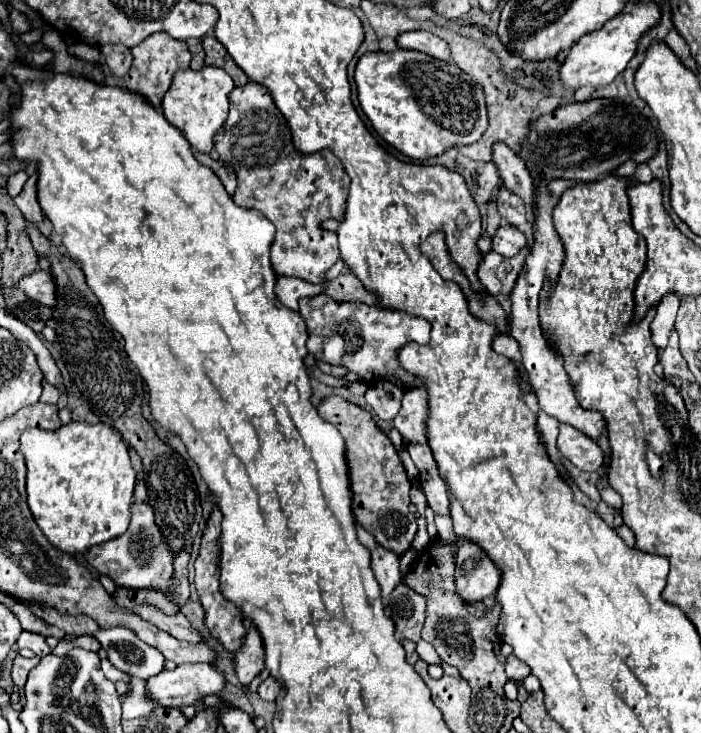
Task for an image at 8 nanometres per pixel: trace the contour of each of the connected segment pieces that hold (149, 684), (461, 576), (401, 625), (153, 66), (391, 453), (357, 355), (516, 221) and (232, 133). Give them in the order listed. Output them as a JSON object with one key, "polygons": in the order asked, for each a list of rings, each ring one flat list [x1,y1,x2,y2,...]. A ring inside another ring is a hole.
{"polygons":[[[180,664,174,670,162,670,158,676,150,676,146,680,146,698,156,706,188,706,198,704,202,696,220,694,224,686,224,676,214,670,210,664]],[[462,542,456,554,456,592,466,604,482,602,498,588,498,568,474,542]],[[398,584,390,594,388,614,396,624,396,638,420,642,420,632,424,624,424,610,426,610,426,596]],[[164,32,152,34,150,38,146,38,144,42,140,42,138,46,134,46,134,48,132,48,132,56,134,56,132,66,130,66,128,74,124,76,126,88,132,90,132,92,138,92,138,94,142,94,142,96,146,96,148,102,150,102,154,108,160,108,162,98,164,98,164,94,168,92,168,88,170,88,170,84,172,84,172,76,174,76,178,70,190,68,190,52,188,52,186,42,174,40,174,38,166,36]],[[330,396,318,406,318,414,334,424,346,440,346,458,350,464,350,482,354,492,354,516,356,522,368,530,378,544,394,554,402,556,410,550,412,540,416,536,418,524,416,516,408,510,410,506,410,480,406,476,406,468,396,454,390,438,376,426,370,412,364,408,346,402,340,396]],[[324,294,302,298,300,314,306,318,310,328,306,348,316,360,340,364,370,384,394,378,394,382,404,390,414,386,414,378,398,364,398,350,408,342,426,344,430,340,430,324,424,318,382,310,362,302,336,302]],[[500,186,500,192,498,192,498,198,496,198,496,204,498,204,498,212,500,216,520,228,522,232,528,232,528,212,526,212,526,206,522,204,522,200,518,200,518,196,514,196,512,192,508,192,504,186]],[[254,82,230,92,230,116,218,136,214,136,214,148,220,160,236,170,238,188,232,200,242,208,262,212,276,226,272,244,274,272,278,276,296,276,312,284,322,284,326,280,326,270,340,258,336,232,322,228,324,220,342,218,346,208,350,178,340,160,330,150,320,150,316,154,296,152,288,124,274,106,272,96,264,86],[244,114,258,114,258,122,252,122,248,136,238,132,242,130]]]}

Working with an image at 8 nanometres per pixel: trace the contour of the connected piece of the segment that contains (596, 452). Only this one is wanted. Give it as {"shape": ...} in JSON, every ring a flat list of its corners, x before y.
{"shape":[[560,424,558,450,562,452,564,458,568,458,580,470,592,472,592,470,602,468,604,454,600,450,600,446,594,440,590,440,586,434,578,432,576,428,572,428,568,424]]}

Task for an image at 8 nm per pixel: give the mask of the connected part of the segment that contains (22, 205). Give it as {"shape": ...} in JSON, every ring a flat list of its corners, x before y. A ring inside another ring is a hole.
{"shape":[[34,174,28,178,28,182,24,184,22,192,14,198,14,202,20,208,20,212,24,214,26,222,38,226,44,220,40,204,38,204,38,198,36,198,36,176]]}

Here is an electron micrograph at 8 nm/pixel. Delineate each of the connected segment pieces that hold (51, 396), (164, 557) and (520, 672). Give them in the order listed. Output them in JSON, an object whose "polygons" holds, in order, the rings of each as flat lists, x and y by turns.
{"polygons":[[[44,382,44,392,42,392,42,396,40,396,40,402,42,402,42,404,56,404,56,402,58,402,58,396,60,396,60,392,58,392,52,384]],[[146,502,132,504,132,522,122,536,98,544,96,548,90,548,84,556,100,574,108,574,118,586,160,588,160,590,166,590,170,586,170,578,174,570,172,556,168,546,162,542,162,534,154,522,154,512]],[[510,654,510,656,506,658,506,676,508,676,510,680,522,682,528,674,530,674,530,670,526,668,526,664,522,664,514,654]]]}

